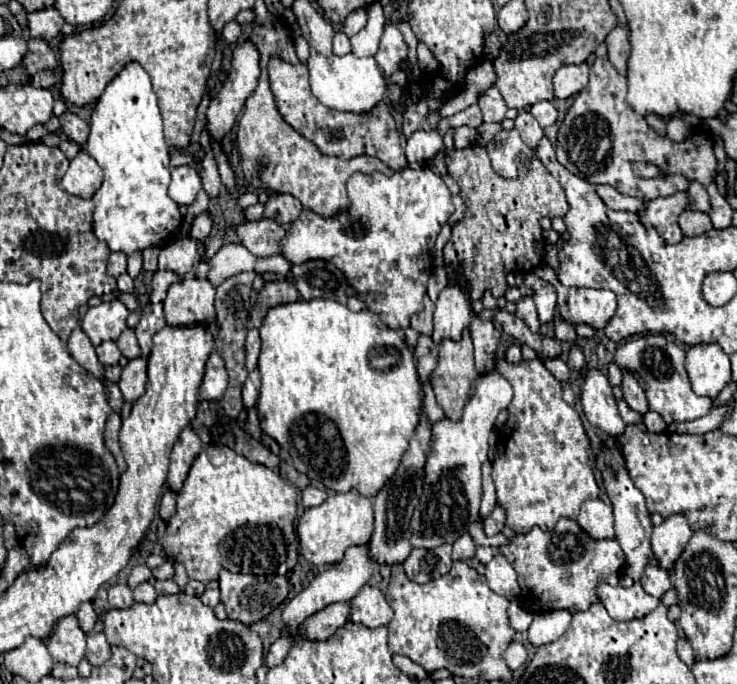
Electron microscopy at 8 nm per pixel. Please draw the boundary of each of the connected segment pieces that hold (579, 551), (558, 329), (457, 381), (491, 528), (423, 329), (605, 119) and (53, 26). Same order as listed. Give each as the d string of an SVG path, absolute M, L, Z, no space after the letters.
M561 519L553 535L541 529L531 529L527 535L515 535L509 545L499 549L517 573L521 587L519 601L525 609L567 609L587 611L591 603L598 602L595 585L604 581L612 586L619 585L619 572L625 555L617 539L591 539L573 519Z
M555 319L553 331L555 331L555 339L559 339L559 341L569 341L569 343L573 343L573 341L577 339L577 333L575 333L573 325L567 323L567 321L563 321L563 319Z
M469 329L463 331L463 339L461 341L451 341L451 339L443 339L439 343L439 365L431 375L431 387L435 391L437 403L443 407L445 415L453 421L459 421L463 405L469 401L471 395L471 383L477 377L477 369L475 369L475 361L473 361L473 341L469 335Z
M495 505L495 509L491 511L491 515L483 517L481 523L483 523L483 531L487 537L493 537L497 533L501 533L503 525L505 525L505 517L507 517L507 511L501 507L501 505Z
M427 295L423 299L423 303L425 303L423 311L419 311L419 313L415 313L411 317L411 327L415 331L419 331L421 335L431 335L433 333L433 311L435 311L435 303Z
M607 57L595 59L595 63L591 67L587 87L575 97L575 101L573 101L571 109L567 111L567 117L565 117L565 121L563 121L561 129L559 129L557 145L555 145L557 161L561 165L565 165L565 167L575 167L591 185L609 183L617 191L621 191L623 195L631 195L631 197L639 197L639 199L645 199L645 195L641 193L643 189L641 189L639 177L635 177L635 173L633 173L633 169L629 165L631 161L649 161L649 163L655 163L663 173L667 173L665 177L651 181L651 199L669 197L669 195L675 195L679 191L685 191L691 181L699 181L703 185L709 185L713 181L713 169L717 165L717 161L713 163L713 145L711 145L709 135L691 133L683 143L673 143L669 137L659 137L647 125L645 117L641 117L639 113L631 111L625 105L625 95L627 95L627 77L617 73L617 69L609 63Z
M55 7L51 9L41 9L41 11L33 11L27 15L27 29L29 35L33 39L41 39L41 41L51 41L61 33L63 27L63 17L59 15L59 11Z

